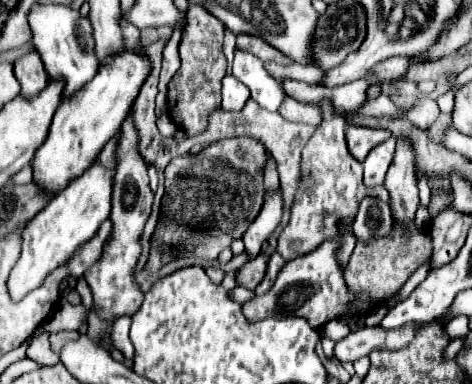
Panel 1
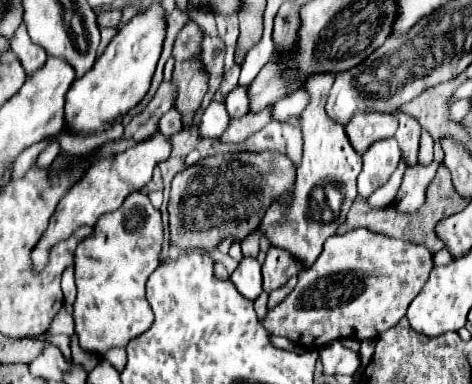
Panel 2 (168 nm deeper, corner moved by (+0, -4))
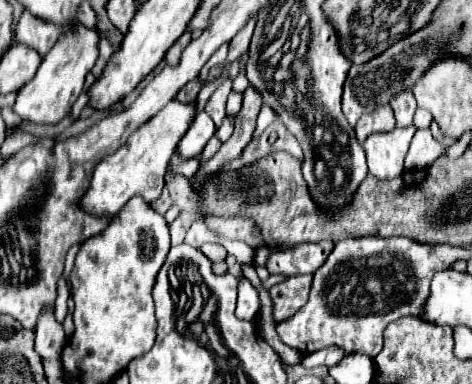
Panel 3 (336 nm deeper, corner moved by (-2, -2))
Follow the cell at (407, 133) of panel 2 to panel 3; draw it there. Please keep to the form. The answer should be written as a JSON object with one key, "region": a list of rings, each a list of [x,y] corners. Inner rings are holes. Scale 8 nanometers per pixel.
{"region":[[[401,90],[399,94],[395,94],[395,98],[391,98],[391,108],[395,112],[395,120],[399,128],[413,124],[413,114],[415,114],[417,104],[411,90]]]}

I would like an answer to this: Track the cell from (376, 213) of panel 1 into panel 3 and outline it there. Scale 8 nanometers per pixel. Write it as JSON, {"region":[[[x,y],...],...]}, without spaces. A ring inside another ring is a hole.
{"region":[[[417,130],[411,140],[411,148],[407,152],[407,158],[405,158],[405,170],[421,170],[431,160],[445,154],[445,150],[447,150],[447,146],[439,144],[431,136],[429,130]]]}

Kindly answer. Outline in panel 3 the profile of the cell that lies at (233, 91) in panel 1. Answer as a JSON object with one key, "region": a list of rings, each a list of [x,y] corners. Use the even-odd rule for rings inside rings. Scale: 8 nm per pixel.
{"region":[[[199,112],[197,118],[193,120],[193,124],[189,126],[187,134],[181,138],[179,146],[177,146],[177,154],[183,158],[195,158],[201,154],[203,146],[207,144],[207,140],[215,134],[215,126],[213,120],[209,118],[207,112]]]}

